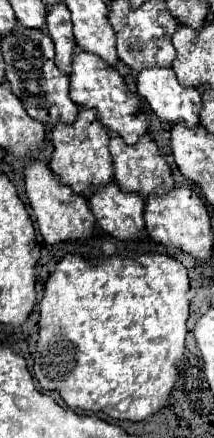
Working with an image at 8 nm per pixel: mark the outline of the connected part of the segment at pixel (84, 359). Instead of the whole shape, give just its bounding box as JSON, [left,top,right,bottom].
[33,253,189,421]

